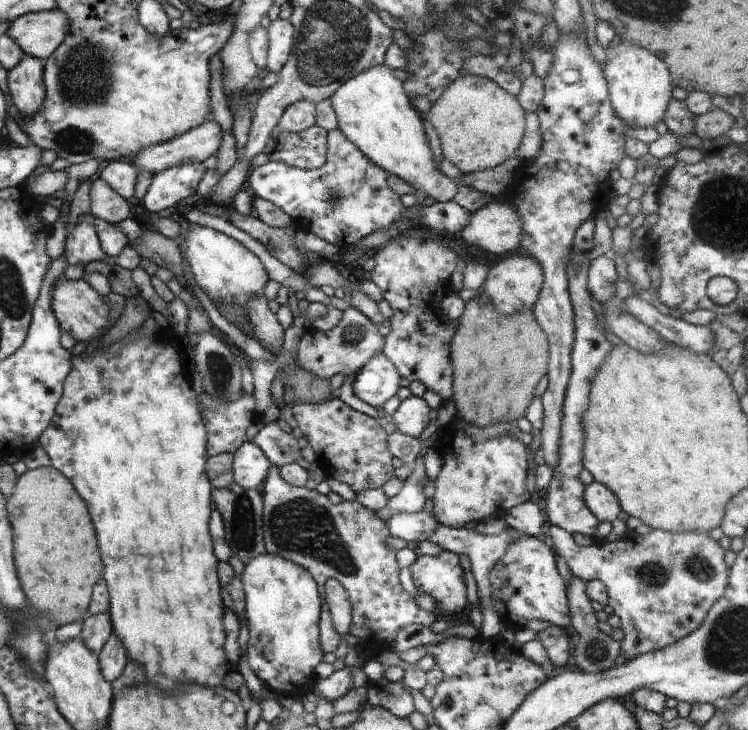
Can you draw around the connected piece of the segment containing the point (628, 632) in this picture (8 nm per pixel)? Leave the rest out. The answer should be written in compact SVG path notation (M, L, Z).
M552 525L547 541L566 559L569 569L585 583L599 580L606 587L607 604L620 618L624 638L621 653L628 660L674 644L696 630L711 606L722 598L729 581L725 551L708 534L671 533L652 529L645 535L626 535L615 542L579 545L573 534Z

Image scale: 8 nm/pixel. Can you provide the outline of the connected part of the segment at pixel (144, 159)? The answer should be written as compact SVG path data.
M211 119L181 137L141 150L130 160L139 170L148 170L155 175L170 167L203 163L210 156L217 154L221 140L220 125Z

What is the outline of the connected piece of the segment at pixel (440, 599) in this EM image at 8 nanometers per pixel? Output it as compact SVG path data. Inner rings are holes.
M443 549L437 555L420 555L409 569L419 594L432 596L442 614L452 616L469 606L465 570L457 554Z

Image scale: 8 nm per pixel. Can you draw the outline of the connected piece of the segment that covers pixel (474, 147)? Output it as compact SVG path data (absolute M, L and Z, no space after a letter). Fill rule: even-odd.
M466 74L451 82L445 93L432 104L426 119L432 123L441 140L444 157L455 164L461 173L494 168L510 156L517 156L517 148L524 136L525 110L516 96L505 91L499 84L479 75Z

